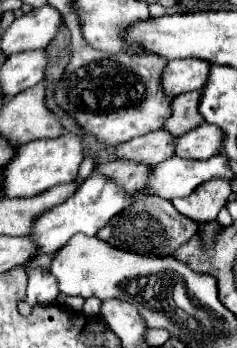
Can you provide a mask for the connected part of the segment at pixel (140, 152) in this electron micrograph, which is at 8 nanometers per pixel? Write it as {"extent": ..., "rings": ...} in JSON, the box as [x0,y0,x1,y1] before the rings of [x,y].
{"extent":[114,130,174,166],"rings":[[[156,130],[146,136],[132,138],[126,144],[118,144],[114,148],[114,156],[124,158],[128,162],[140,162],[140,164],[154,166],[154,164],[174,156],[172,136],[164,130]]]}

